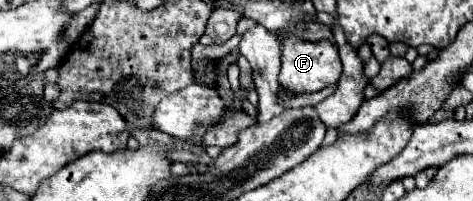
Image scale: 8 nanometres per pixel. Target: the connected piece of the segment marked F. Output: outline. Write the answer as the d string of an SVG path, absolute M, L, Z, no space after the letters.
M290 37L282 43L282 71L280 71L280 87L290 89L294 93L316 93L340 79L342 63L338 57L338 49L330 41L308 43L298 37Z

